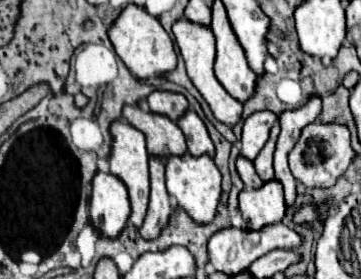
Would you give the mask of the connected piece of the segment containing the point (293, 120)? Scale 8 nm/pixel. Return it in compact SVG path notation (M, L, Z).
M311 97L303 107L295 109L295 111L285 111L285 113L279 115L281 135L279 135L277 149L275 149L275 179L285 189L287 207L291 207L295 203L295 197L297 197L297 189L295 189L297 181L293 179L293 175L289 171L287 155L293 149L293 143L297 143L297 139L301 137L301 131L309 123L315 123L319 113L321 113L321 99L319 97Z

